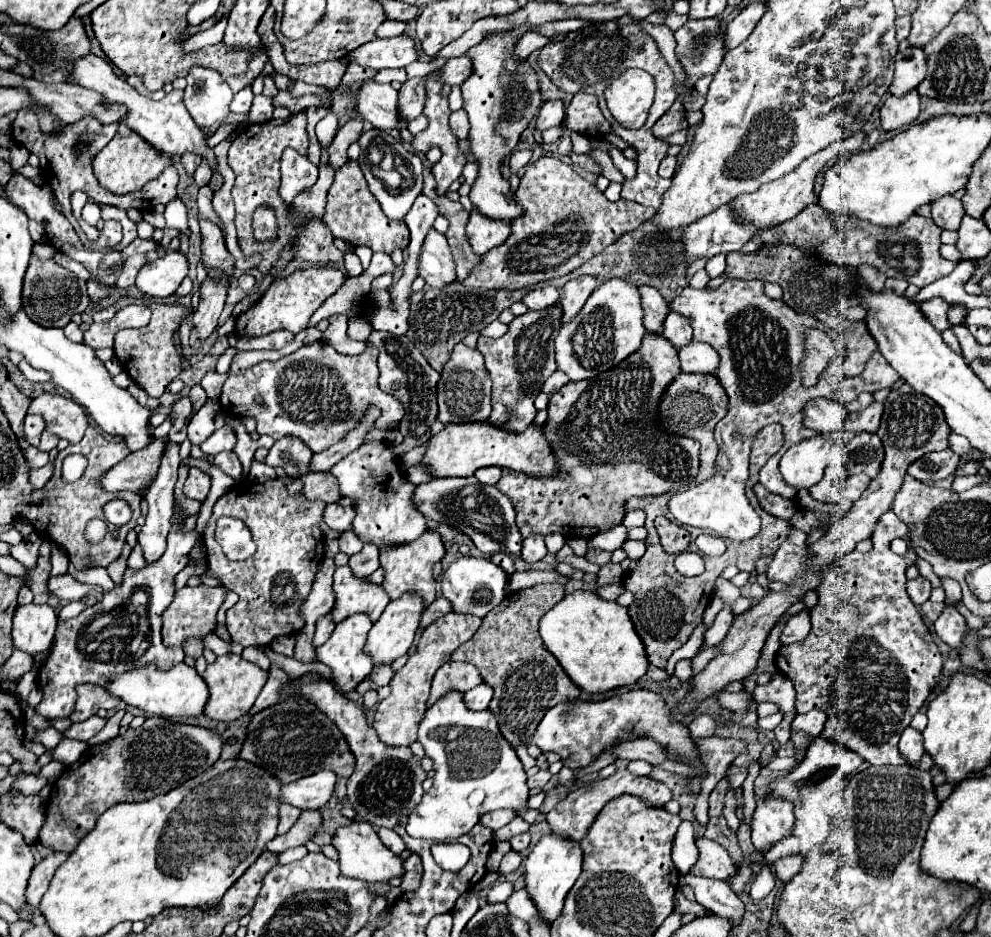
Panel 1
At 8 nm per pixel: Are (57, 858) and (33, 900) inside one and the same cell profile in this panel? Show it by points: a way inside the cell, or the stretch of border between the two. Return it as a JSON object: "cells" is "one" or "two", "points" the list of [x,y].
{"cells":"one","points":[[38,877]]}

